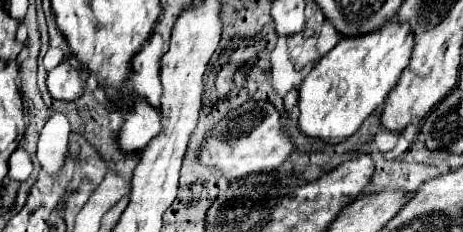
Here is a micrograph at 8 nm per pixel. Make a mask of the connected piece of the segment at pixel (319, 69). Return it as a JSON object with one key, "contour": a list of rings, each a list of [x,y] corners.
{"contour":[[[385,24],[379,32],[373,32],[369,36],[359,38],[343,38],[331,52],[327,52],[313,70],[305,76],[305,80],[299,86],[299,130],[307,138],[319,138],[327,144],[339,144],[345,142],[349,136],[353,136],[363,120],[373,114],[377,108],[383,106],[387,100],[391,88],[399,82],[399,76],[403,68],[409,64],[413,50],[413,34],[409,24]]]}

